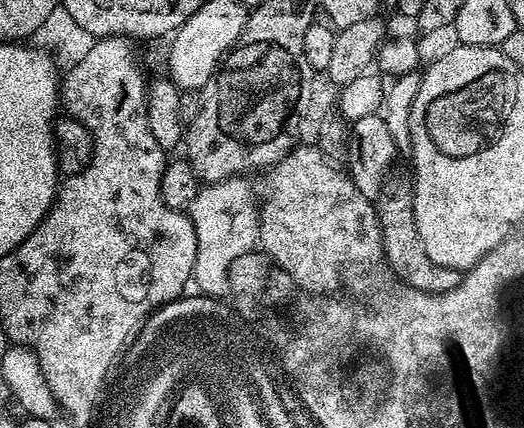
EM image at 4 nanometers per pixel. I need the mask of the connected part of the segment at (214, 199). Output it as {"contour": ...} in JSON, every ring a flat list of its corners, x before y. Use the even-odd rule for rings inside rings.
{"contour":[[228,180,226,182,213,182,207,185,204,185,200,189,199,194,193,200,191,209,189,211,189,217,191,223,195,225,195,235,197,236,197,260,195,261,195,272,193,275,194,285,199,285,198,288,204,295,208,296,223,296,226,295,229,287,227,284,227,273,229,272,229,264,231,263,231,258,234,257,235,252,242,252,245,249,245,244,250,244,251,239,256,239,259,236,259,206,255,198,251,195,251,190,249,187,243,183,243,180]]}

